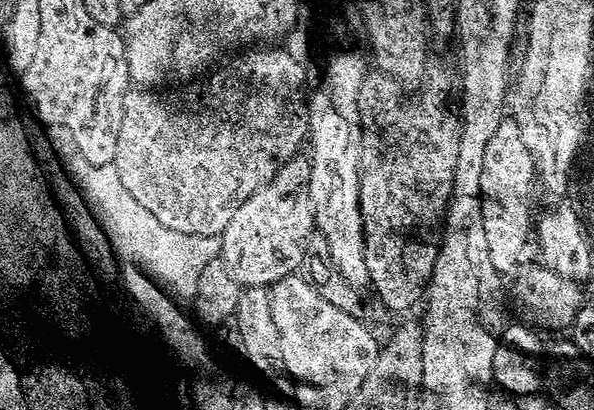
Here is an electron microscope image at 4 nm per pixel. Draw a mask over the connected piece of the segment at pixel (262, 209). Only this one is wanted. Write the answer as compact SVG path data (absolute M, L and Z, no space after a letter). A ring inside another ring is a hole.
M295 156L286 161L278 169L276 176L268 180L236 212L232 220L228 220L228 228L224 228L221 234L222 252L221 259L224 268L228 268L228 276L238 282L239 287L248 286L273 286L276 280L284 280L284 276L302 270L302 261L306 255L306 241L310 234L315 233L314 209L312 208L312 196L310 195L310 181L312 180L312 168L309 157Z

